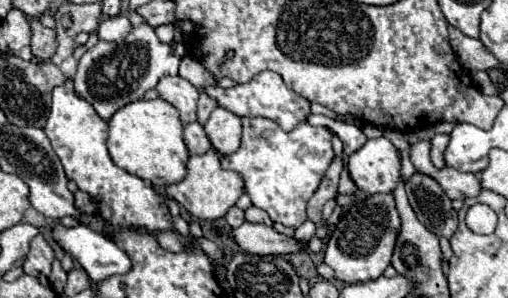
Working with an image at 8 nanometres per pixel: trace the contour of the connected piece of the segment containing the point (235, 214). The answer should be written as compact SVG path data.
M236 206L231 207L227 214L225 215L225 219L231 228L237 228L245 222L245 213L243 210L239 209Z

